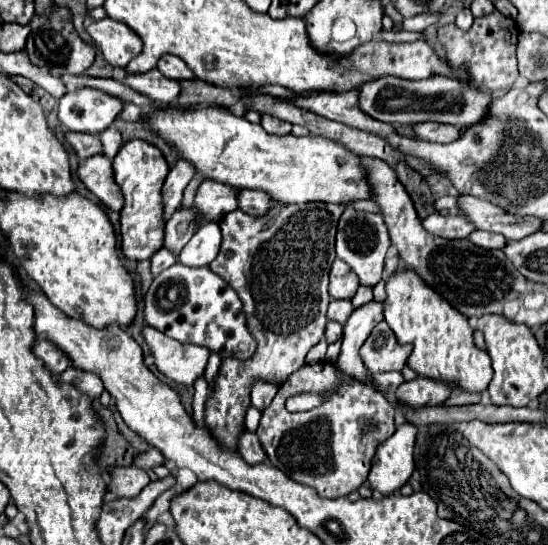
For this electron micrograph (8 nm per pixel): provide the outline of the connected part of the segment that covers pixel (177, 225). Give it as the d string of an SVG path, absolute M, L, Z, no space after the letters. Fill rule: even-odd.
M180 207L178 213L174 213L174 217L166 223L166 229L164 229L164 247L170 249L170 253L178 255L182 251L182 247L194 235L194 231L196 231L196 225L194 225L194 207L190 207L190 209Z

